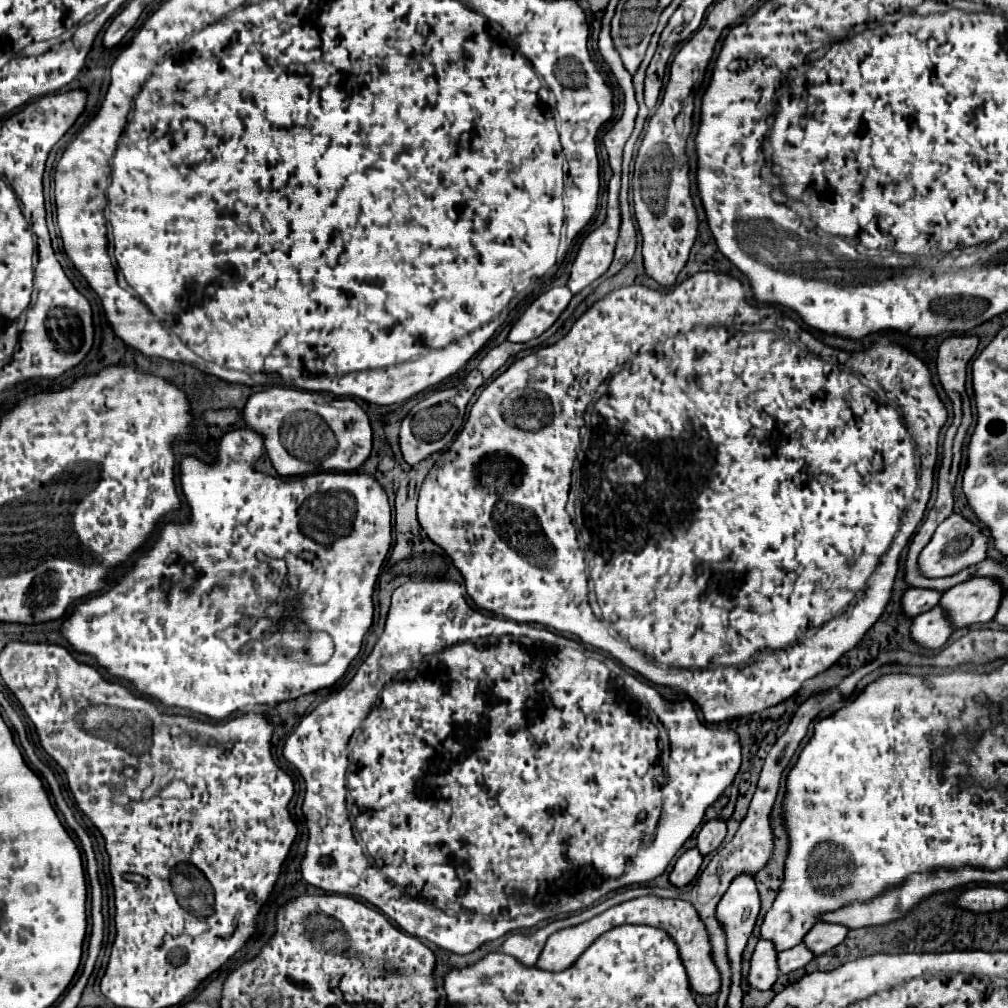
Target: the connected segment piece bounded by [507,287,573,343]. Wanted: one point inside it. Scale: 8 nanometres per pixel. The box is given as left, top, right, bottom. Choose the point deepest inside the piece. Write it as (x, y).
(543, 312)

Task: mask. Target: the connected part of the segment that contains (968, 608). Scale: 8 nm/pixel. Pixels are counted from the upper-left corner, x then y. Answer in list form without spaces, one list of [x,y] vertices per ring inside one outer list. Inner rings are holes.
[[[971,577],[965,583],[959,583],[943,593],[941,609],[945,611],[947,621],[953,631],[989,623],[1001,603],[1003,589],[997,581],[987,577]]]

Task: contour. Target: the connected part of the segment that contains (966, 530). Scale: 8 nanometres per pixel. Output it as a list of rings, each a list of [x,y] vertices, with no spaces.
[[[961,515],[947,517],[933,533],[931,541],[925,545],[925,549],[919,553],[919,571],[923,577],[935,579],[935,577],[949,577],[963,569],[969,569],[985,559],[989,535],[983,533],[977,525],[969,523]]]

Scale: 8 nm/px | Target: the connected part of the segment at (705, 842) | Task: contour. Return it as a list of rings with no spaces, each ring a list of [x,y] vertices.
[[[707,821],[701,827],[699,835],[697,835],[697,849],[699,849],[699,853],[703,857],[713,853],[721,845],[725,833],[727,833],[727,827],[725,827],[723,821]]]

